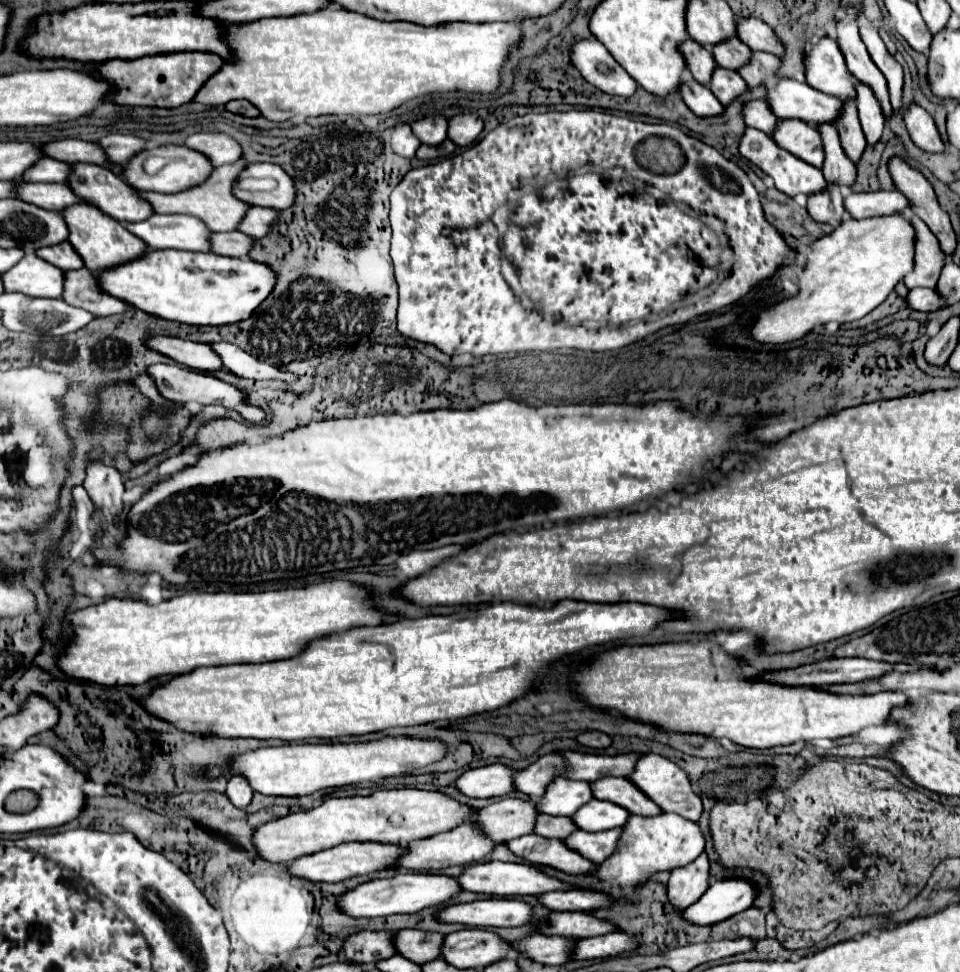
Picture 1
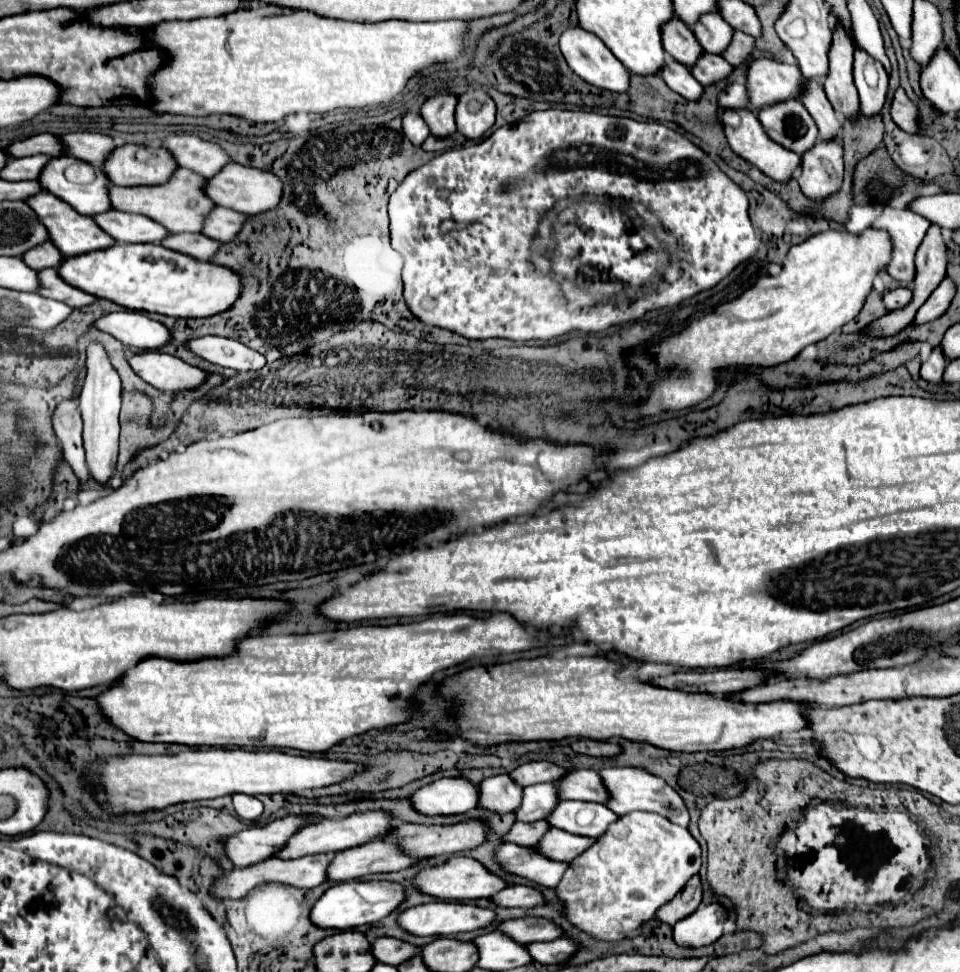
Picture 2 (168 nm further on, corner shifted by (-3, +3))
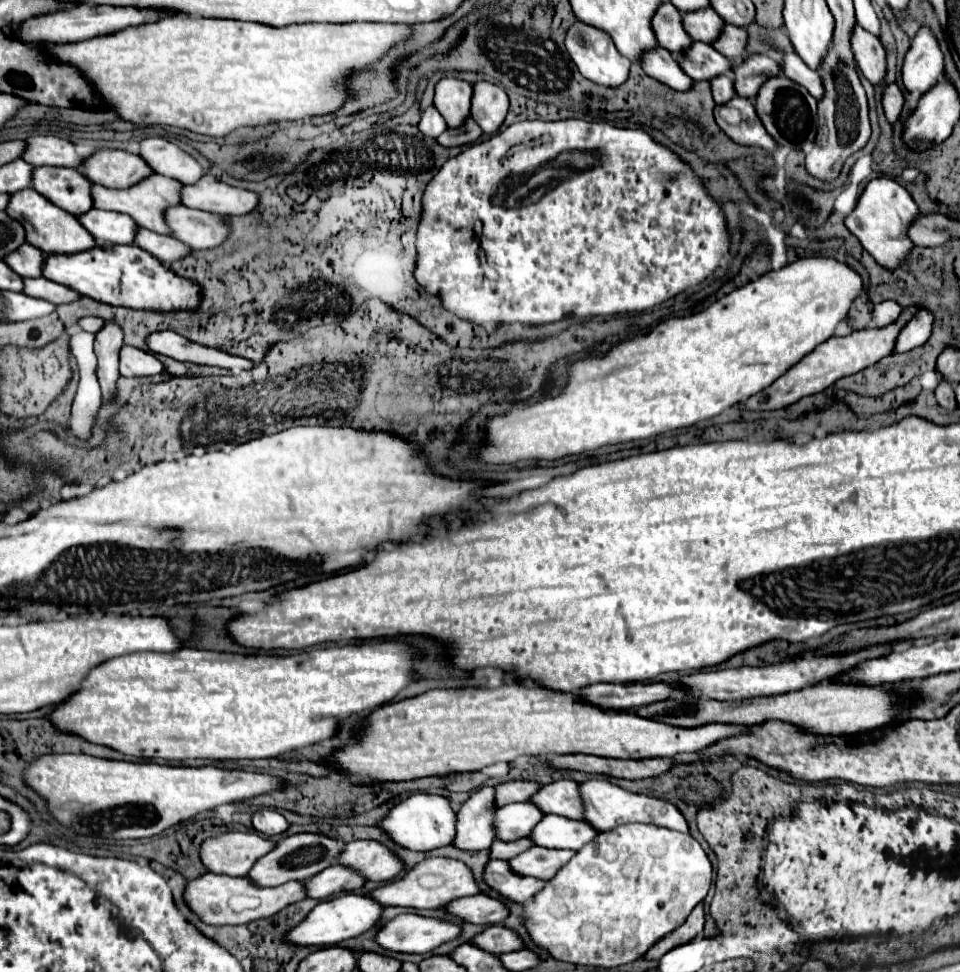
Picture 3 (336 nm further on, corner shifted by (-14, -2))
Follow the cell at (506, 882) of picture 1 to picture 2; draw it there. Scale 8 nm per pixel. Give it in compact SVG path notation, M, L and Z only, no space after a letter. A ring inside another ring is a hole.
M453 856L443 864L429 866L415 874L415 888L421 894L429 894L439 900L449 900L445 896L461 896L461 894L495 894L507 884L485 870L473 858Z

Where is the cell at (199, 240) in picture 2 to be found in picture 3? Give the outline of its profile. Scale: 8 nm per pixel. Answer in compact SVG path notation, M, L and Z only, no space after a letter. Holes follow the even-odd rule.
M140 229L138 231L138 241L134 241L134 245L154 253L154 257L158 257L162 263L174 263L174 261L182 261L184 257L188 257L192 253L190 245L184 245L182 241L168 237L168 235L160 235L148 229Z

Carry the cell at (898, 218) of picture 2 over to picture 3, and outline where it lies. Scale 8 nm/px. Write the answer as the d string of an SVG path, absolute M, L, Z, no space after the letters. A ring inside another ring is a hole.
M878 177L866 185L864 193L858 199L858 205L846 217L846 227L850 229L852 235L856 235L860 239L862 247L884 269L894 271L894 269L900 269L908 261L908 257L914 249L914 243L908 237L908 229L914 225L916 219L920 219L920 215L922 213L920 213L918 205L914 203L910 193L902 185L898 185L894 179Z

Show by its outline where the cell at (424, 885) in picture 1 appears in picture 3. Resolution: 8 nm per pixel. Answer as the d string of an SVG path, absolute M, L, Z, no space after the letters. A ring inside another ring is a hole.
M344 893L344 895L332 897L332 899L320 901L308 913L308 917L286 935L286 941L294 943L294 945L336 945L340 941L358 937L358 935L366 933L368 929L372 929L378 923L378 919L382 917L382 913L384 913L384 905L378 903L376 899L372 899L368 895Z

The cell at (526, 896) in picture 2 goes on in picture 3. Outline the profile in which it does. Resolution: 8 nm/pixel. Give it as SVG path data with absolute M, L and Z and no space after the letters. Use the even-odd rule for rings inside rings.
M488 895L462 897L462 899L446 905L446 909L452 913L452 917L458 917L458 919L470 921L470 923L482 923L482 925L502 923L510 915L504 901L492 899Z

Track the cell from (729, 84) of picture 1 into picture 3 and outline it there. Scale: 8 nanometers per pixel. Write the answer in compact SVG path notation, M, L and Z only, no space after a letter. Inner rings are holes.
M694 41L686 53L674 57L676 61L680 61L684 73L694 81L712 81L714 77L732 71L732 63L722 53L718 53L710 45L702 45L700 41Z

